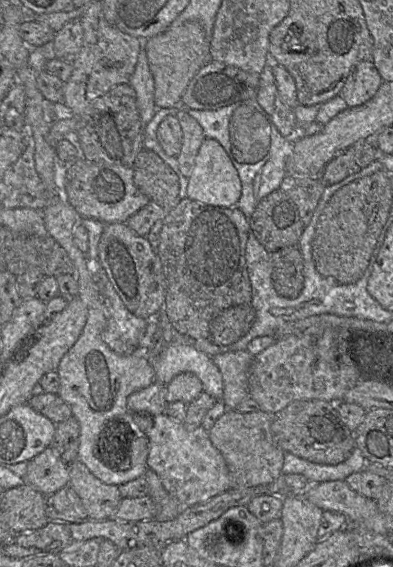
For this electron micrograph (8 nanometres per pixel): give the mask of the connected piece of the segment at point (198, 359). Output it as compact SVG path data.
M169 343L152 360L155 381L168 384L174 376L183 372L193 373L202 383L203 392L222 400L223 380L212 357L198 351L193 346Z

